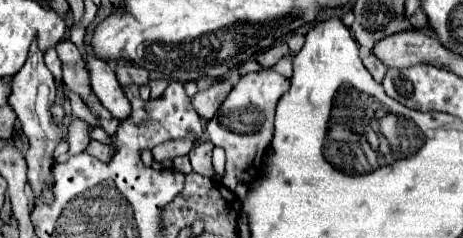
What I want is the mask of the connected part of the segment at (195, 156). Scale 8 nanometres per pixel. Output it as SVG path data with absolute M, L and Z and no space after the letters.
M202 141L200 145L196 145L188 155L192 161L192 169L204 177L212 177L214 175L214 167L212 167L212 149L214 145L210 141Z

